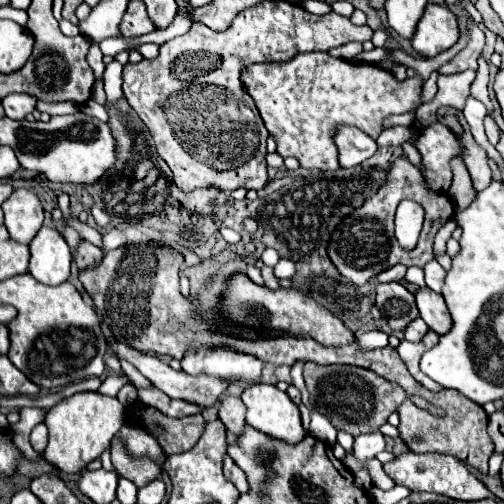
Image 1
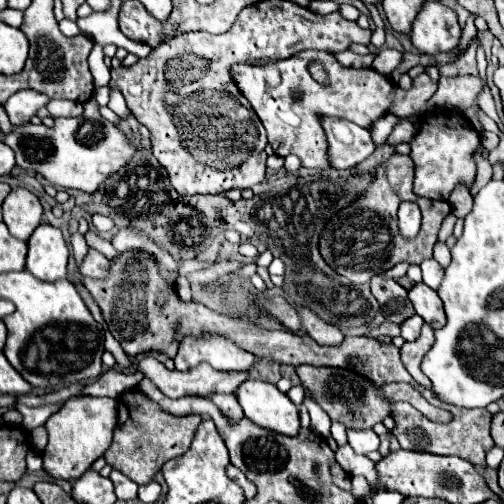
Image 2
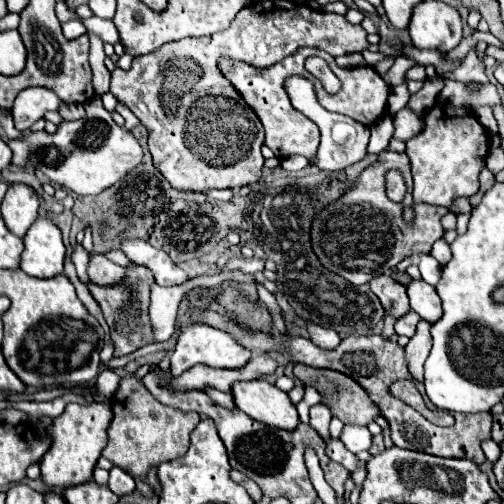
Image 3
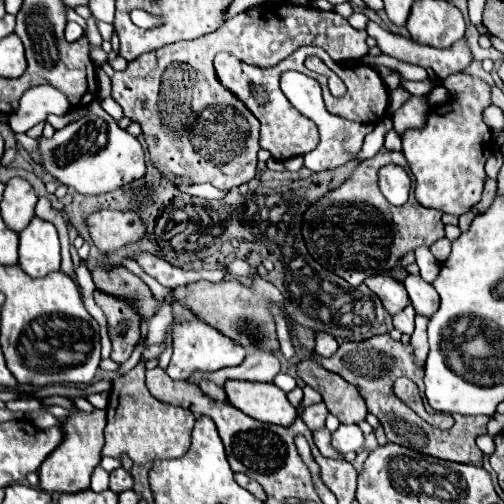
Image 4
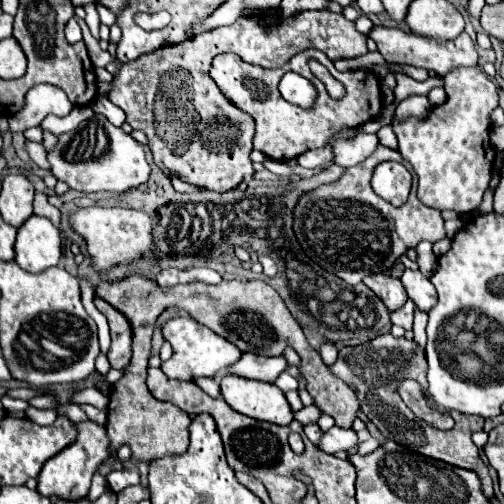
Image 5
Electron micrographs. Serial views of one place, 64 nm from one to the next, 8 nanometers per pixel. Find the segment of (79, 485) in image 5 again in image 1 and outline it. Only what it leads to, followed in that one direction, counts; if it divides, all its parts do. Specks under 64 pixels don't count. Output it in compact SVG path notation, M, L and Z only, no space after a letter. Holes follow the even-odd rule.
M80 392L62 400L58 406L48 410L44 420L50 434L44 460L66 474L82 472L86 464L100 458L100 454L110 446L110 440L120 432L125 419L126 407L118 398L102 396L98 392Z

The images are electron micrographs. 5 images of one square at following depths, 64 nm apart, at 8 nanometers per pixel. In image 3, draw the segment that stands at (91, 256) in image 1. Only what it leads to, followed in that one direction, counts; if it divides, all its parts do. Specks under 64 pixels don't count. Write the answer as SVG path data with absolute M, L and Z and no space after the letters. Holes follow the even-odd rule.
M92 256L90 264L88 264L88 276L94 284L116 286L126 280L126 270L114 262L110 262L106 256Z

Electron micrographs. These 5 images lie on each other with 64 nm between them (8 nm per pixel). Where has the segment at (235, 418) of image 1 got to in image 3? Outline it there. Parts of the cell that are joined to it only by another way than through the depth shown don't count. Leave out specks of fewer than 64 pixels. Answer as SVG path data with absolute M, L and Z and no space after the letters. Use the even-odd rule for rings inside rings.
M206 388L204 390L216 404L220 404L220 406L224 406L224 408L234 408L236 404L234 404L234 400L232 400L232 394L228 394L228 392L220 392L220 390L216 390L216 388Z

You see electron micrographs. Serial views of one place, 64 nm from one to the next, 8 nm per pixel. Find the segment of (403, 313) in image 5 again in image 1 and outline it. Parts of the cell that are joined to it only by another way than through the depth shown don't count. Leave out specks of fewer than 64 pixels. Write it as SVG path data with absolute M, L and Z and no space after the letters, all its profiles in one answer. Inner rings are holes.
M416 318L416 320L412 320L412 322L404 328L404 340L408 340L408 342L420 342L422 336L424 336L424 332L428 332L426 322L424 322L422 318Z

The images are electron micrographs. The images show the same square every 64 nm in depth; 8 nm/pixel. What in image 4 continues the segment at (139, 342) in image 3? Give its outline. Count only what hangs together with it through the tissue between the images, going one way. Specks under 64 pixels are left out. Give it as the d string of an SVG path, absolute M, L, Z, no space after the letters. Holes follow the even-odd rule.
M100 290L94 292L94 300L108 318L108 330L112 340L110 358L122 364L130 358L140 340L140 318L136 316L136 312L132 312L132 308L128 308L128 304L124 304L124 300L112 300Z

